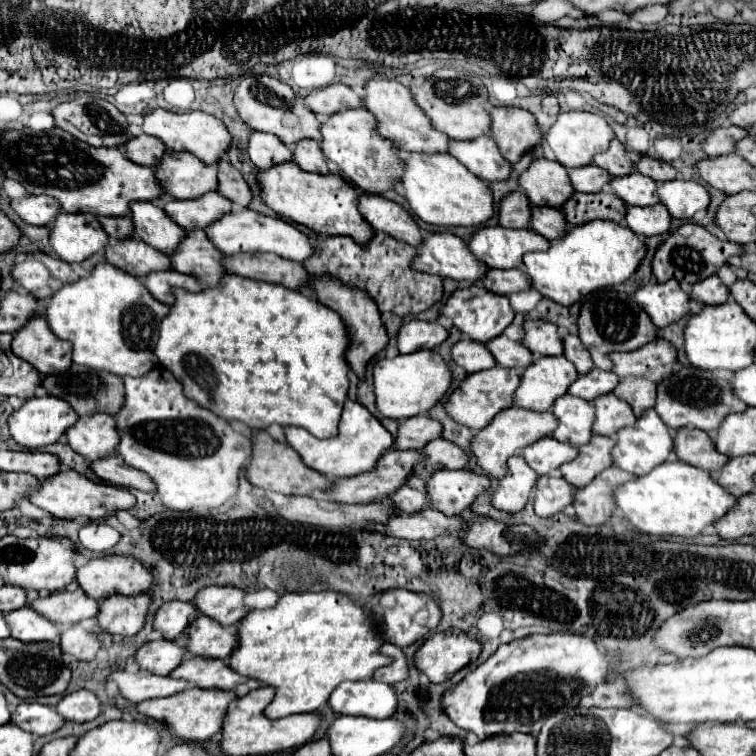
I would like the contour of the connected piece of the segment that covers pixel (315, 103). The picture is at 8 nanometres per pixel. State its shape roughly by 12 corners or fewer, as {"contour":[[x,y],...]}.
{"contour":[[341,83],[313,91],[303,101],[315,115],[329,117],[363,105]]}

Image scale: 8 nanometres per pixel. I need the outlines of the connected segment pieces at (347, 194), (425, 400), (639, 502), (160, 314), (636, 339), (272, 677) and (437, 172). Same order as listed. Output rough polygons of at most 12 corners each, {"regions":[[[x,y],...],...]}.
{"regions":[[[295,163],[257,173],[261,201],[317,235],[367,243],[355,189]],[[435,351],[373,365],[375,407],[407,419],[429,409],[451,385]],[[665,461],[613,491],[647,535],[699,535],[737,501],[707,471]],[[109,263],[45,307],[73,363],[119,377],[157,365],[169,307]],[[615,289],[583,297],[579,339],[597,369],[609,353],[657,337],[649,315]],[[287,593],[239,625],[229,665],[277,689],[269,719],[313,713],[393,659],[375,615]],[[449,153],[403,155],[403,199],[431,225],[475,227],[493,195]]]}

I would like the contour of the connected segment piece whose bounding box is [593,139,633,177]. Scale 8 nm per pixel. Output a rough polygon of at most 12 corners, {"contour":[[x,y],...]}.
{"contour":[[617,139],[593,163],[613,177],[633,173],[633,163]]}

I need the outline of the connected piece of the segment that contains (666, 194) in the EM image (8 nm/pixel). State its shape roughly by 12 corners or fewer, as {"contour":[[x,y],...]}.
{"contour":[[663,181],[655,193],[673,219],[709,205],[697,181]]}

